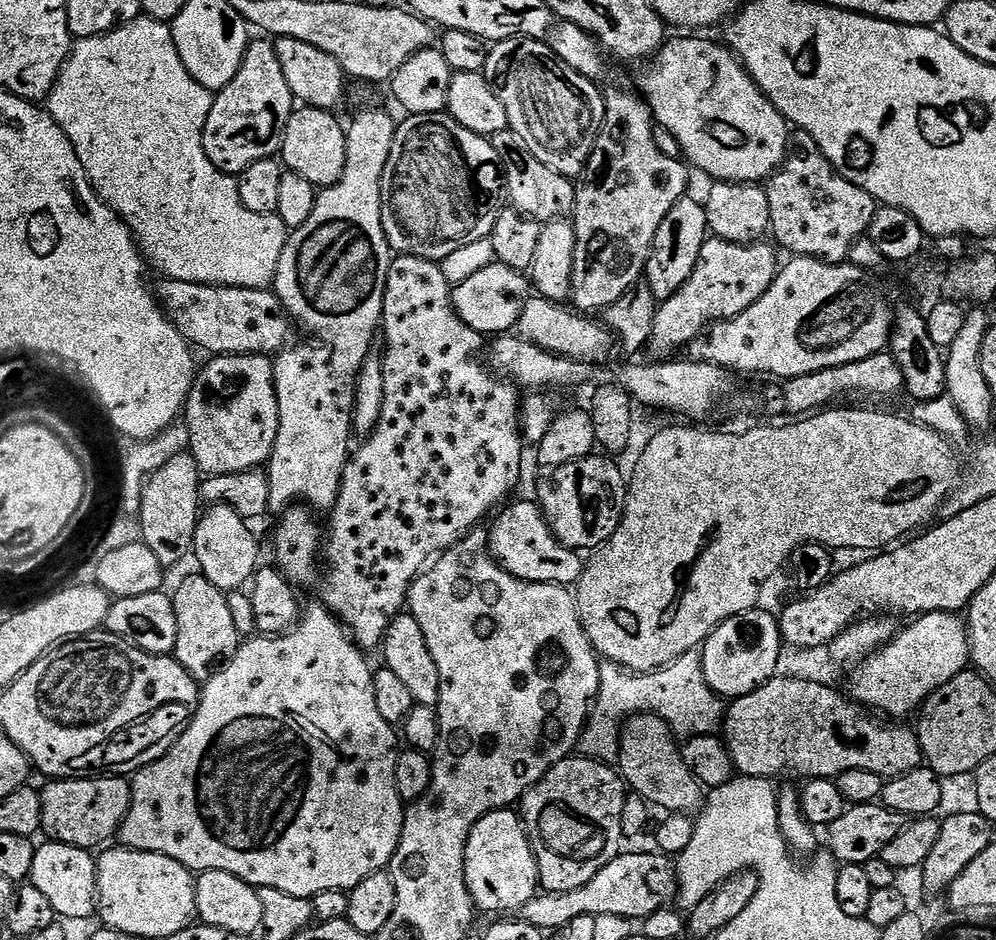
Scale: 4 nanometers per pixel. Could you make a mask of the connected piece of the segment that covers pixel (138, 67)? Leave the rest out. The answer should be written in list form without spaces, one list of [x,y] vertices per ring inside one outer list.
[[[140,15],[137,20],[123,24],[101,36],[91,36],[85,40],[76,40],[68,61],[60,72],[51,94],[46,101],[46,111],[62,126],[66,138],[74,146],[82,166],[86,170],[88,180],[96,191],[100,201],[108,205],[117,216],[128,224],[135,236],[147,263],[152,264],[169,280],[194,282],[195,284],[217,284],[220,288],[267,288],[273,287],[278,262],[282,258],[282,250],[288,245],[290,229],[284,225],[282,218],[275,214],[254,214],[254,210],[246,210],[240,197],[240,181],[237,177],[218,170],[204,149],[204,127],[206,118],[212,109],[213,93],[208,92],[194,78],[190,78],[190,70],[182,66],[182,58],[178,58],[178,46],[174,46],[171,27],[163,20],[154,20],[150,16]]]

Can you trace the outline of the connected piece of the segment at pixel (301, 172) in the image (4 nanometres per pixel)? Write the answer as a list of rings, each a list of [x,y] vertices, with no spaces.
[[[297,107],[286,126],[284,141],[279,150],[287,171],[306,178],[306,182],[316,185],[320,190],[337,184],[342,178],[349,148],[345,125],[340,125],[332,116],[335,115],[326,108]]]

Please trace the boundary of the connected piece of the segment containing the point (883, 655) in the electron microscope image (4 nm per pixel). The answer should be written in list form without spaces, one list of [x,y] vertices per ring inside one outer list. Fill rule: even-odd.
[[[926,612],[923,616],[915,617],[909,624],[912,624],[909,628],[901,627],[883,648],[876,649],[871,656],[866,657],[855,669],[856,677],[852,680],[851,699],[888,718],[904,718],[900,716],[919,713],[934,690],[946,686],[950,678],[965,671],[970,664],[968,626],[957,613]]]

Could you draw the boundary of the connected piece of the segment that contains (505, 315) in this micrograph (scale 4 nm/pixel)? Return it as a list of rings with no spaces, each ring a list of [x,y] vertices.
[[[494,263],[486,266],[466,282],[455,285],[450,292],[450,308],[455,319],[466,322],[466,326],[477,330],[484,328],[500,328],[496,330],[512,330],[520,323],[520,315],[530,295],[530,280],[523,272],[516,272],[510,266]]]

